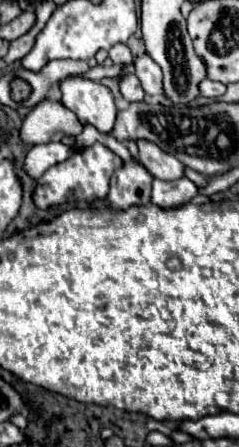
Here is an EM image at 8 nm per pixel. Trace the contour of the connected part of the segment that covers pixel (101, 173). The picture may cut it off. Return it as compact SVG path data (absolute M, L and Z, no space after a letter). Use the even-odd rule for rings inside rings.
M93 143L91 147L75 149L69 159L53 165L49 171L45 171L37 179L35 191L33 191L33 203L39 209L47 209L47 207L63 205L67 201L93 203L97 199L103 199L109 193L109 179L111 179L115 167L119 167L119 163L123 163L123 161L101 143Z

